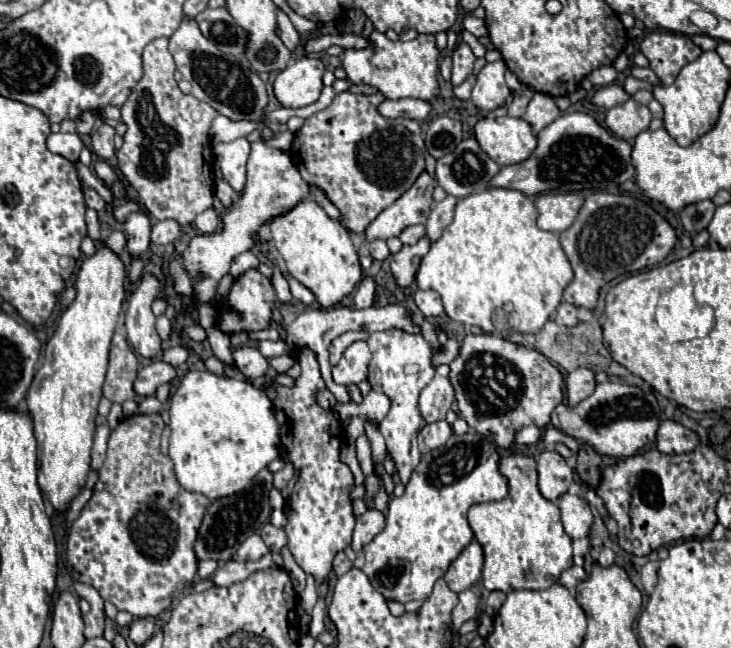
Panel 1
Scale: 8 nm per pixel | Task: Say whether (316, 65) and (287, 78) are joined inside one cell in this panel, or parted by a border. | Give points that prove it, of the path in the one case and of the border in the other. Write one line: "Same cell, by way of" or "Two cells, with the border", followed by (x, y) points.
Same cell, by way of (295, 70)

